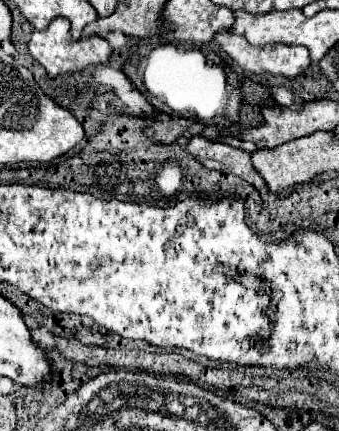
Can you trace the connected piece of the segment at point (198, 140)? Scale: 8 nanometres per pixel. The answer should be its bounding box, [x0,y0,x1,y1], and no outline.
[188,136,268,194]

